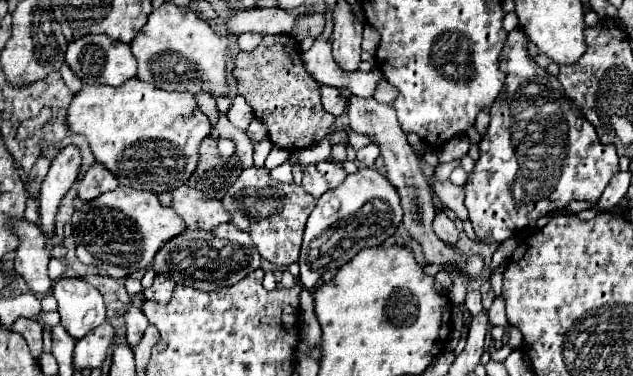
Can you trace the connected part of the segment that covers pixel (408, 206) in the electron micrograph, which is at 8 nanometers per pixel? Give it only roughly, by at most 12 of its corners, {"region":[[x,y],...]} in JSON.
{"region":[[352,96],[350,126],[382,150],[408,234],[426,260],[480,278],[484,260],[434,234],[420,158],[392,104]]}

